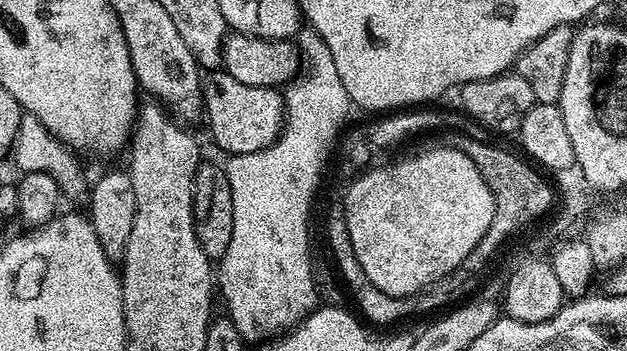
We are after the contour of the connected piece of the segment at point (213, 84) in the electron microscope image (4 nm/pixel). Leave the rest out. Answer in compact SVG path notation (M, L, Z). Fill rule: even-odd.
M212 70L203 77L204 116L208 120L208 128L212 131L212 140L225 154L244 155L271 146L280 137L280 130L284 125L284 98L276 88L262 86L242 86L238 78L229 72Z

